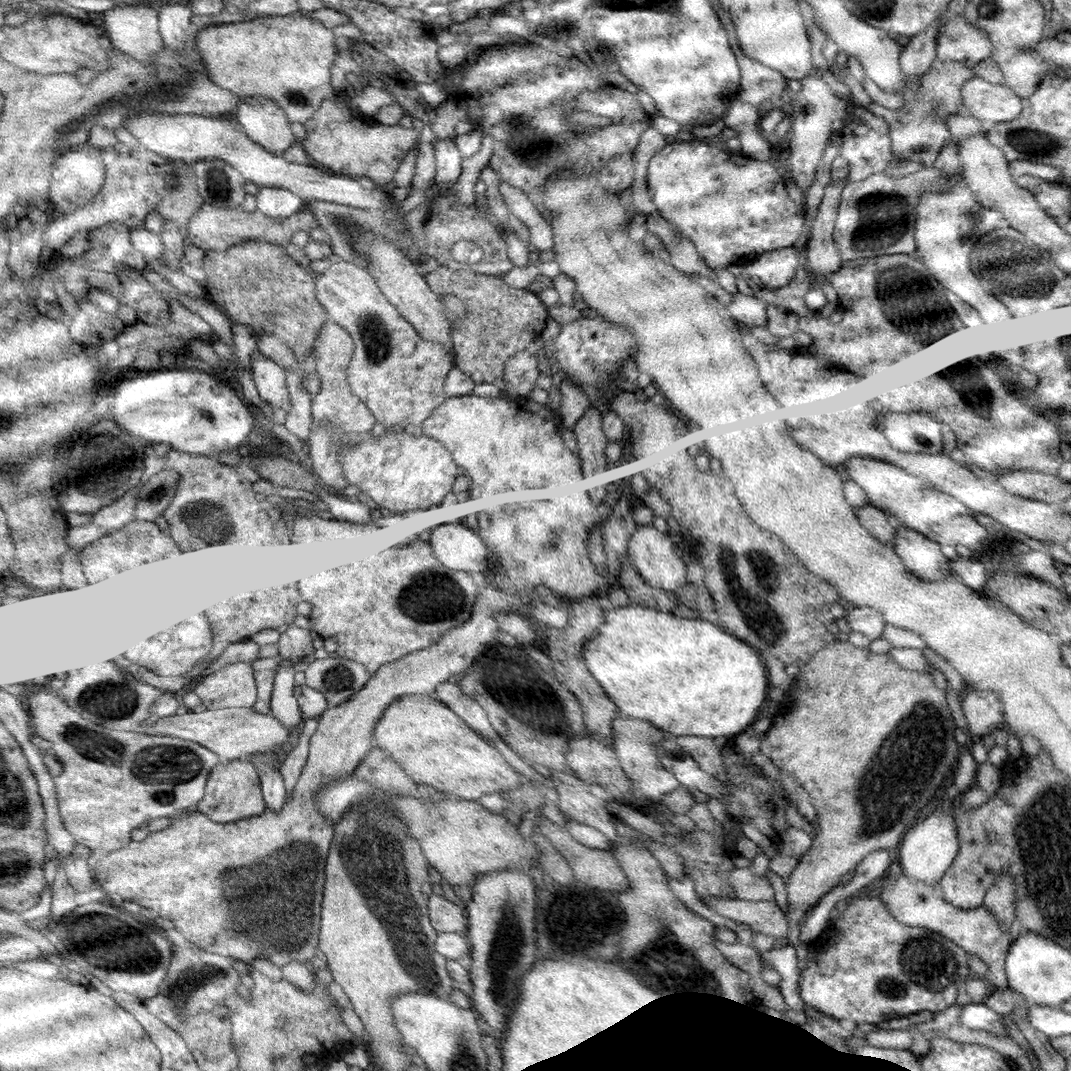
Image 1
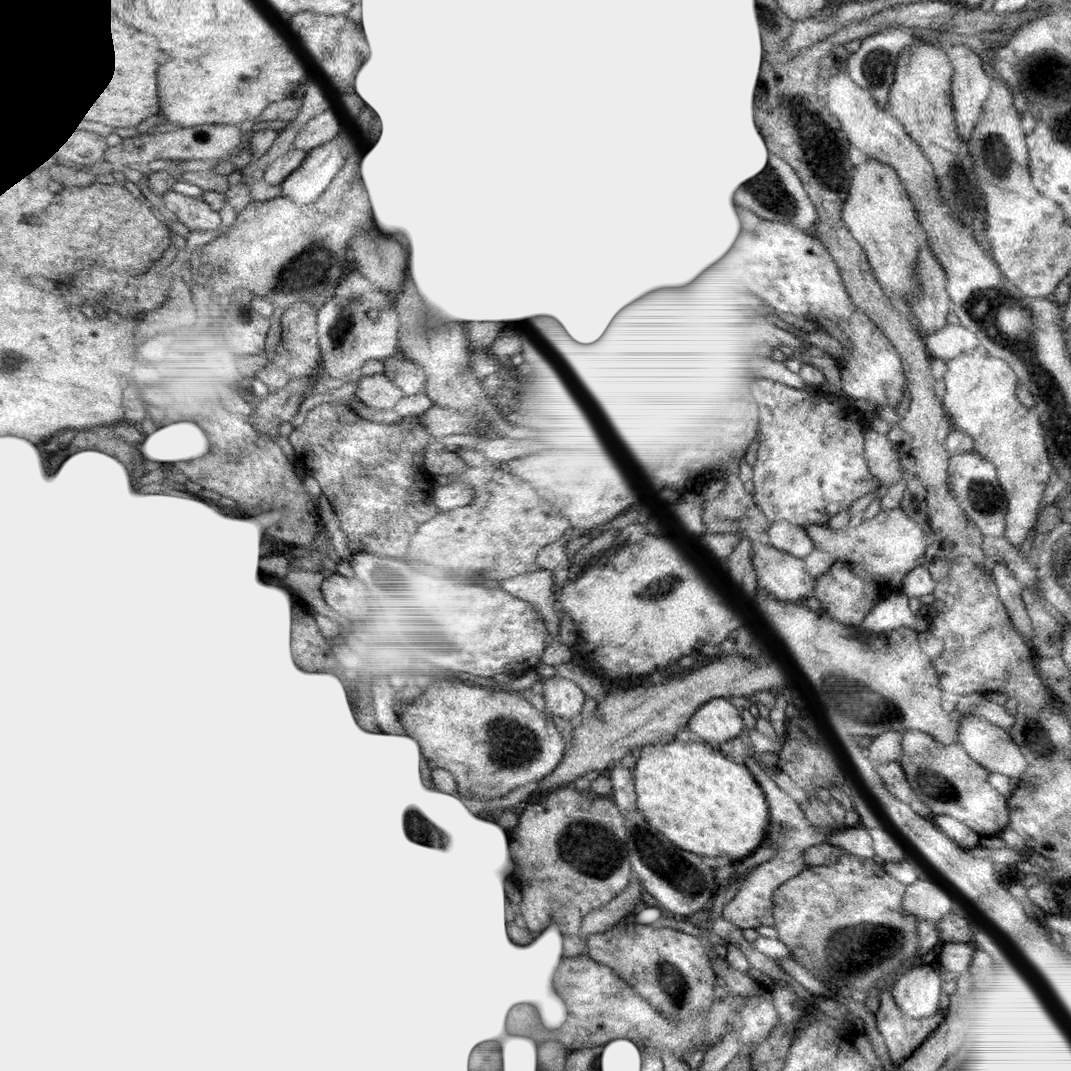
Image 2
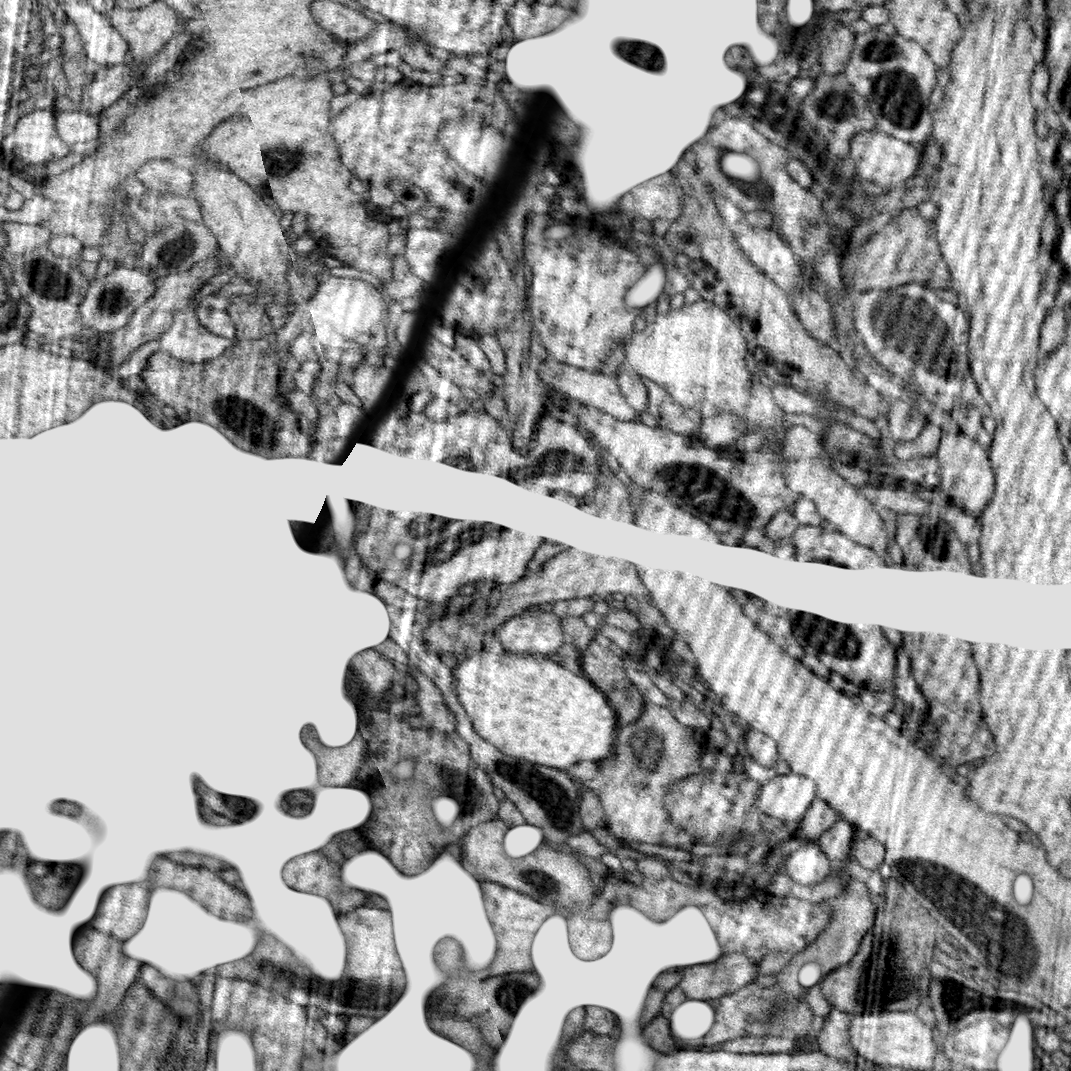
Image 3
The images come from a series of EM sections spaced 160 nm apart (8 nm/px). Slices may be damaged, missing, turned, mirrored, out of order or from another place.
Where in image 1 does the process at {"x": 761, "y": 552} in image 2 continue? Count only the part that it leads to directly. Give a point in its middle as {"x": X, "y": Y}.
{"x": 748, "y": 310}

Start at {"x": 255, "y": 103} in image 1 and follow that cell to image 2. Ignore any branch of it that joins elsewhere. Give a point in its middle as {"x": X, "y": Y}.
{"x": 378, "y": 257}

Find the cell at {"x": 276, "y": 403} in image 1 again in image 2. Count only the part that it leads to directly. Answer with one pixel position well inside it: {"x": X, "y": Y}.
{"x": 467, "y": 630}

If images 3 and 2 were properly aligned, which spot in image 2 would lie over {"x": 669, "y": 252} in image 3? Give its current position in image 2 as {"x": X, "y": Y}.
{"x": 890, "y": 452}

